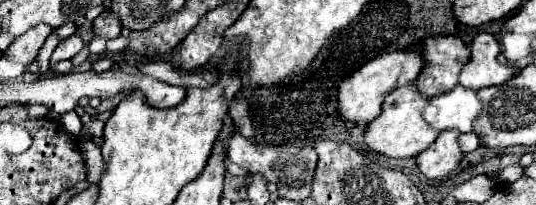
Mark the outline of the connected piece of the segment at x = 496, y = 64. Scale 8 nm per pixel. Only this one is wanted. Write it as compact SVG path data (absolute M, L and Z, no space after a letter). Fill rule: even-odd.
M477 34L471 42L471 58L459 74L459 84L463 88L481 90L487 86L505 84L517 70L503 66L499 60L499 42L493 34Z

